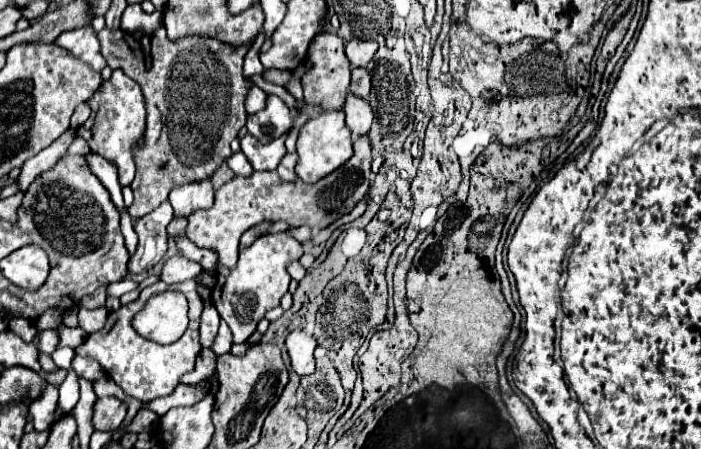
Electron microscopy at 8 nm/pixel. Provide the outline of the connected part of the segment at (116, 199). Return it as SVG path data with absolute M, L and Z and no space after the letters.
M89 153L85 155L85 161L89 165L89 169L97 175L97 179L105 185L105 189L111 193L113 203L117 205L117 209L123 209L123 197L121 197L121 185L119 185L119 173L117 173L117 165L101 155Z

